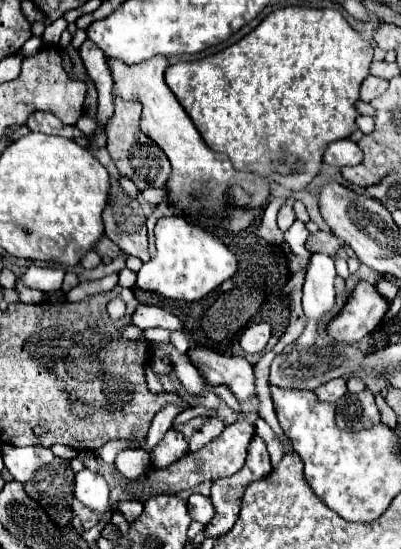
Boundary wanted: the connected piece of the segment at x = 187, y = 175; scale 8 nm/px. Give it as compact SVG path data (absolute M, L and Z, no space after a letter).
M153 56L141 64L125 64L117 58L107 58L109 62L109 70L113 76L113 92L123 98L123 100L135 100L143 106L143 114L141 114L141 130L145 132L145 136L149 136L171 160L171 176L167 180L167 192L169 192L169 200L179 208L179 210L189 210L189 212L199 212L199 210L215 210L215 212L223 212L225 210L225 200L227 200L227 190L233 186L241 186L243 190L247 190L253 196L253 202L247 210L235 212L229 218L223 220L223 228L239 232L243 228L247 228L257 212L259 206L265 204L267 196L269 196L269 182L257 174L251 172L239 172L231 166L231 160L223 154L217 154L213 150L209 150L203 142L203 138L199 136L197 128L193 126L191 118L185 114L183 106L177 102L175 94L167 88L165 80L163 80L163 72L169 66L165 56Z

